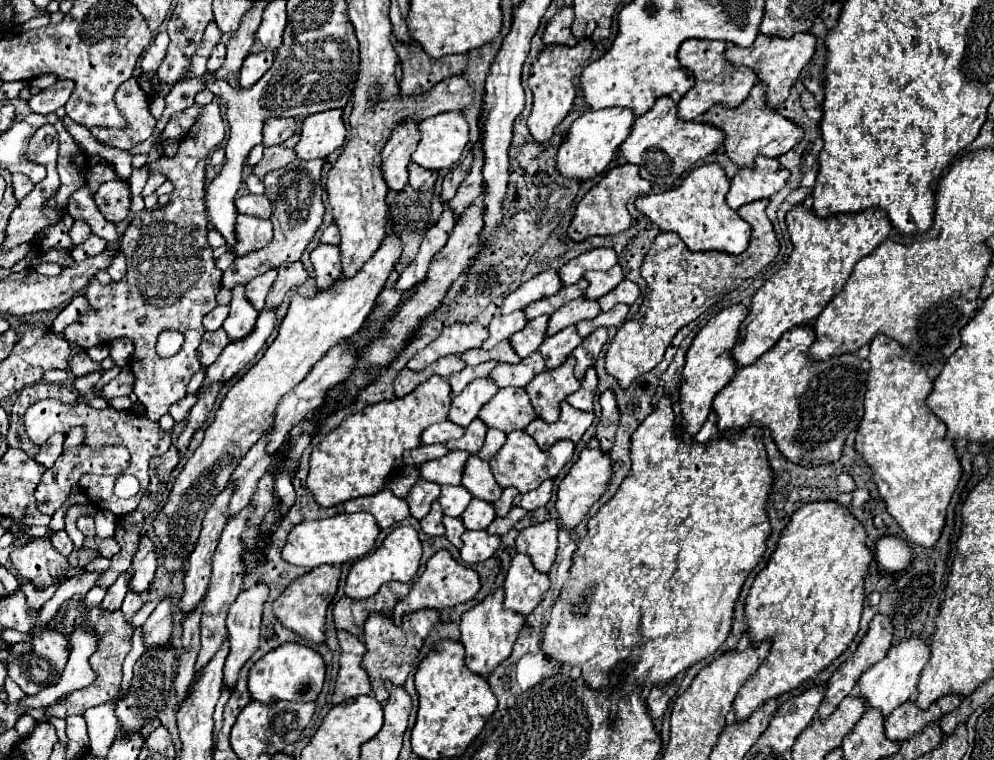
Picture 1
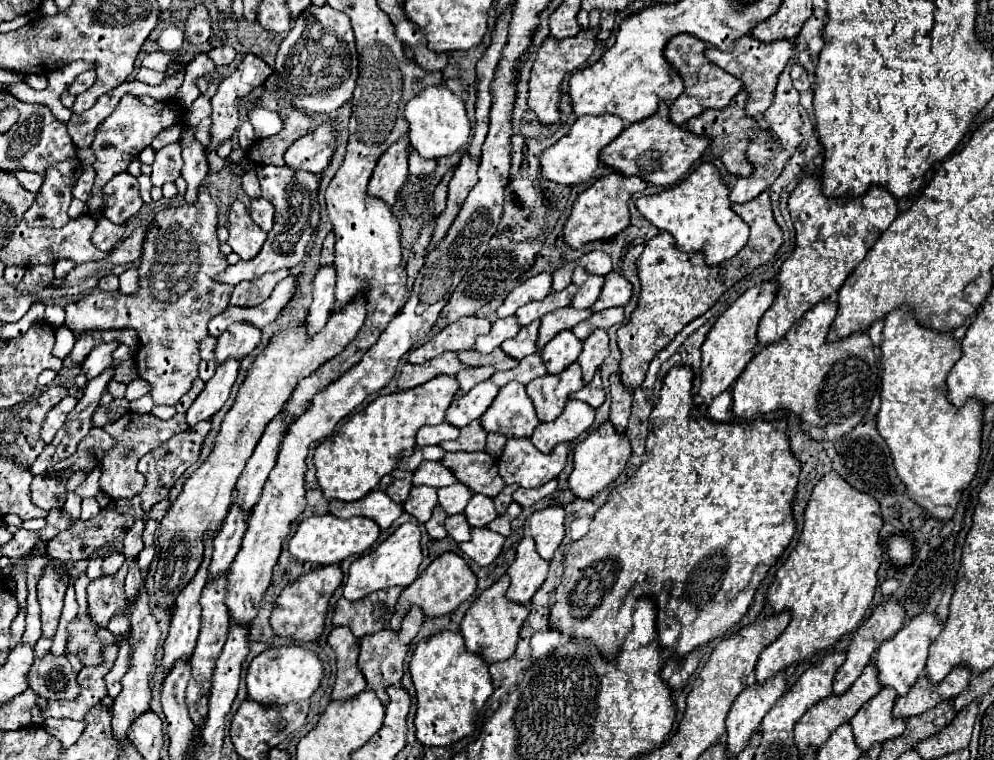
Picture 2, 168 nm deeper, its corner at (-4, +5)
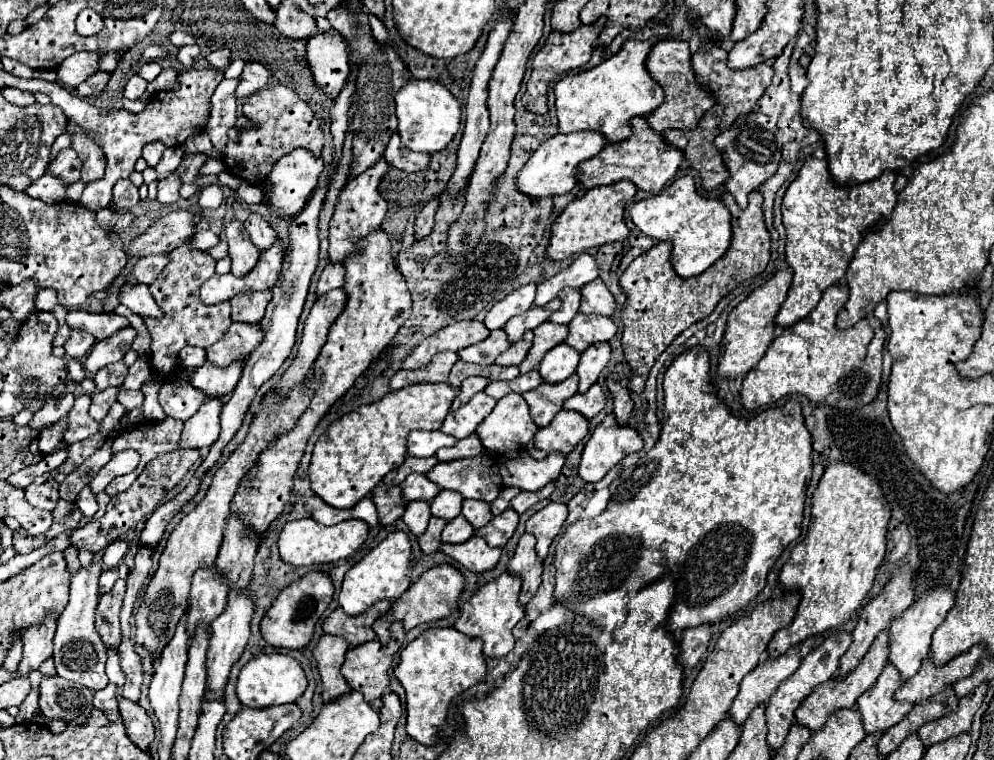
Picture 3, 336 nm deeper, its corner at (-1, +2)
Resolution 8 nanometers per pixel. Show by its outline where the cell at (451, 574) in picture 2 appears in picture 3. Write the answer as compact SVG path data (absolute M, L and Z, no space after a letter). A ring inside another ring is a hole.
M444 563L444 565L436 565L432 569L428 569L426 573L420 575L420 579L408 589L404 591L392 605L392 609L380 617L380 625L376 623L374 625L374 633L378 635L380 643L388 643L390 639L390 633L388 633L388 627L394 623L394 621L402 621L404 629L410 631L412 627L416 625L422 625L422 623L428 623L428 621L436 621L436 619L442 619L442 617L448 617L454 609L456 609L456 601L462 593L462 587L464 587L464 577L458 569L454 569L452 565Z

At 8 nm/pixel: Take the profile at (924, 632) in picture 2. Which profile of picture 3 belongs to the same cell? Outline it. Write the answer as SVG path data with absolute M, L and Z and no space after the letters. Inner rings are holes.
M936 587L922 595L918 601L914 601L898 619L892 621L890 625L890 663L900 671L904 679L910 679L916 675L920 669L920 663L928 657L930 653L930 643L932 643L932 633L936 627L946 619L946 613L954 605L954 591L948 587Z

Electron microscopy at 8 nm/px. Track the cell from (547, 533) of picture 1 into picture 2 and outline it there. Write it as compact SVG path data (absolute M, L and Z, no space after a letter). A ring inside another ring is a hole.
M549 506L541 512L531 514L531 518L525 524L525 536L531 536L535 540L537 552L543 560L553 560L555 550L565 538L563 530L565 512L561 506Z

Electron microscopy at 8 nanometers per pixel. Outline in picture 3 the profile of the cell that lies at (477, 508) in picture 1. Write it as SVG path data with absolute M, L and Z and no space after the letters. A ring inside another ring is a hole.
M466 499L464 505L462 505L462 515L466 517L466 521L478 529L482 525L486 525L490 519L492 519L492 513L490 513L490 505L484 503L484 501L470 501Z

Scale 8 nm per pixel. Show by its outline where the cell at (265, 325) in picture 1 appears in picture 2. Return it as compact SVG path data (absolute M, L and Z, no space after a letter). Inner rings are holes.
M237 358L225 360L217 366L215 376L205 382L203 392L197 396L193 406L187 410L187 422L189 426L195 426L199 420L211 418L215 412L221 410L221 406L227 402L231 386L237 378L241 362Z

